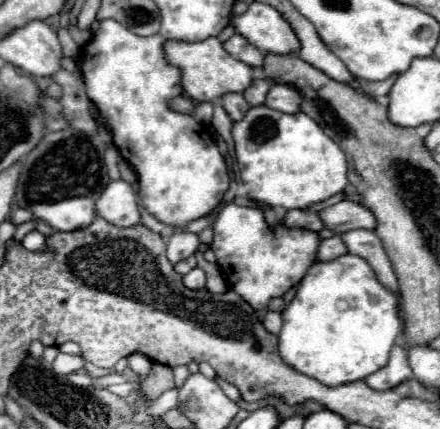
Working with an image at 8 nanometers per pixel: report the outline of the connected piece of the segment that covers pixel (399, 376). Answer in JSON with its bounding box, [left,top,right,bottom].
[365,346,413,390]

